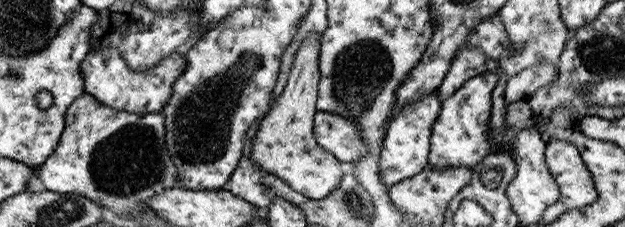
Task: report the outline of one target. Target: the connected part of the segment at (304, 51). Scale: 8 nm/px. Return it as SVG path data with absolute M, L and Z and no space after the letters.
M317 32L307 34L296 53L282 94L277 96L275 103L272 103L273 107L259 124L251 142L252 156L250 156L260 169L276 175L290 189L310 199L318 200L328 198L330 193L342 186L346 169L337 156L320 146L316 139L316 130L314 130L321 78L320 50L321 34Z

